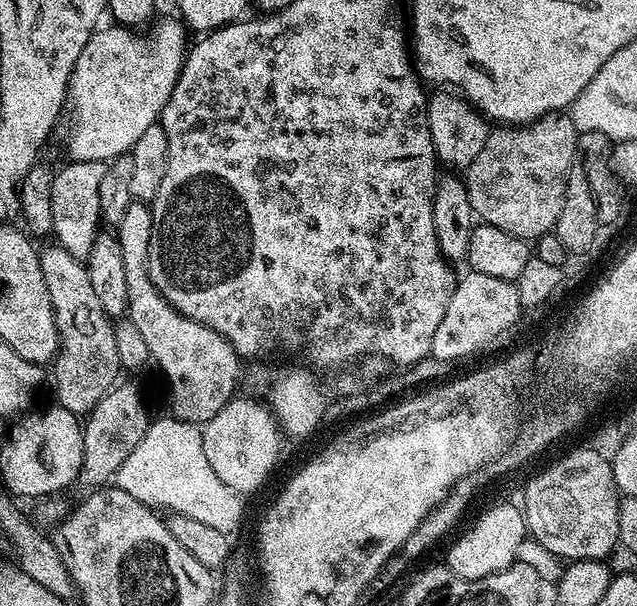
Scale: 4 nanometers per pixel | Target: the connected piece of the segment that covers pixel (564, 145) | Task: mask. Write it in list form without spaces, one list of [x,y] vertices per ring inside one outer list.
[[[551,112],[525,128],[491,129],[488,140],[484,140],[483,151],[480,156],[476,156],[476,160],[464,174],[468,200],[475,215],[485,225],[495,226],[500,232],[508,232],[517,238],[536,240],[551,233],[562,215],[562,201],[566,198],[568,175],[576,166],[574,158],[579,157],[579,133],[566,112]]]

